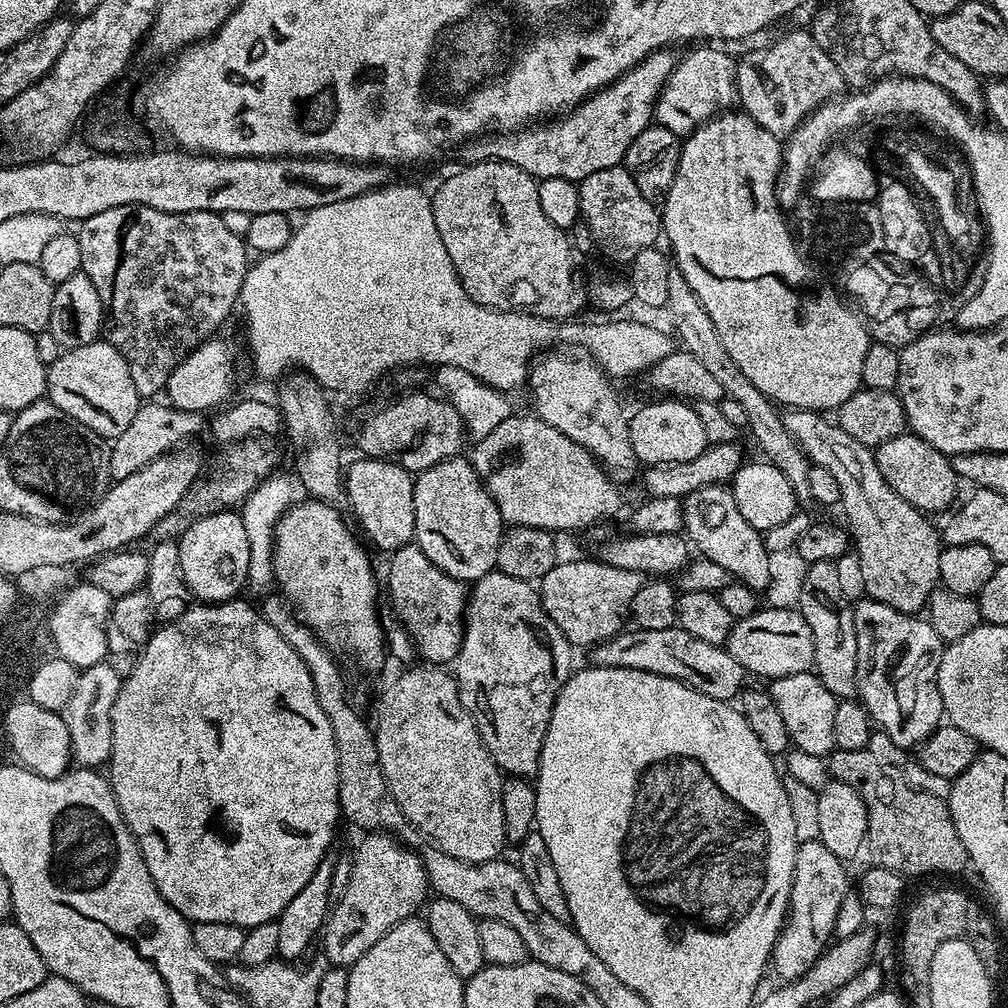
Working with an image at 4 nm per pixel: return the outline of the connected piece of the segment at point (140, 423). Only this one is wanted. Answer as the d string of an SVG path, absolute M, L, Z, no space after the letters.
M152 400L141 403L130 426L126 426L126 430L122 430L122 434L118 434L111 441L112 453L109 451L106 456L106 472L112 475L113 481L130 478L130 474L142 470L151 460L158 459L164 453L185 443L182 441L197 430L199 419L195 413L160 402Z

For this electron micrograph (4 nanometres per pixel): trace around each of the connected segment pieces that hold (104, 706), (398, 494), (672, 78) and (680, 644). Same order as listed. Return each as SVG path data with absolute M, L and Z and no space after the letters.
M107 662L85 668L74 686L74 694L70 694L70 702L66 702L62 710L64 725L71 736L72 753L75 761L83 767L96 770L107 765L112 758L112 707L121 683L121 676Z
M360 458L346 468L344 491L369 538L385 554L405 548L416 539L414 522L414 476L392 458Z
M696 46L693 52L681 55L676 61L676 69L670 73L660 97L656 100L654 120L669 128L678 137L687 137L689 132L731 109L737 103L736 70L734 60L716 46Z
M679 626L666 630L646 630L633 627L632 632L621 630L609 640L602 640L591 649L591 663L597 668L625 668L642 670L682 682L715 700L732 702L745 687L744 667L735 660L727 647L702 642L694 634L686 634Z

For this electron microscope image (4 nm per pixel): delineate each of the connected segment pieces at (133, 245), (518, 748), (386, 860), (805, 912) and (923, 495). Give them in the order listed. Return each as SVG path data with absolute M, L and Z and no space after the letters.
M122 204L114 206L110 210L102 210L90 218L86 218L79 225L78 235L82 246L82 271L94 282L94 290L98 290L98 298L104 307L104 322L102 325L103 335L109 344L126 358L126 367L130 369L130 378L134 381L134 390L142 398L156 398L168 387L170 374L186 357L199 348L205 340L215 337L216 332L224 324L224 319L232 312L232 307L237 307L243 290L243 280L247 276L250 267L250 249L245 243L245 237L230 230L223 221L219 212L167 212L158 210L154 206L146 204Z
M493 570L471 585L464 641L454 661L454 675L462 706L476 723L478 734L501 773L512 778L532 778L539 772L542 746L556 696L574 668L572 652L573 645L568 643L562 630L554 626L540 605L537 589L529 581L510 578Z
M378 834L369 835L360 844L360 853L352 860L348 885L340 901L331 905L324 921L324 956L332 966L351 966L388 933L399 920L409 919L416 907L429 895L428 875L419 857L404 850L399 841Z
M811 839L806 841L805 844L803 841L797 847L796 869L792 875L792 893L788 899L788 915L783 928L780 930L780 937L772 948L771 971L776 971L781 976L780 980L784 982L793 982L807 977L807 972L815 966L816 962L818 964L818 961L826 951L826 945L829 943L828 935L837 931L840 907L844 897L849 895L850 892L848 876L844 873L844 868L846 868L845 861L840 860L834 854L830 854L830 850L826 850L826 846L822 846L819 839Z
M905 430L899 436L875 445L874 455L882 478L902 499L910 502L919 512L933 514L948 507L956 496L958 477L952 462L943 452L927 444L921 436Z

